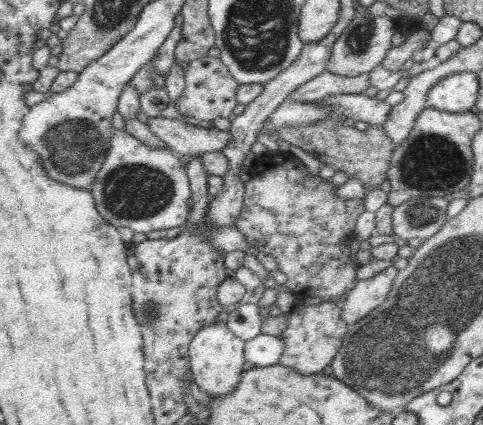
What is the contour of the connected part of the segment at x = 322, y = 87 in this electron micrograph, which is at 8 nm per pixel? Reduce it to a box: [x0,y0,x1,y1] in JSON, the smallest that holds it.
[288,71,372,102]

